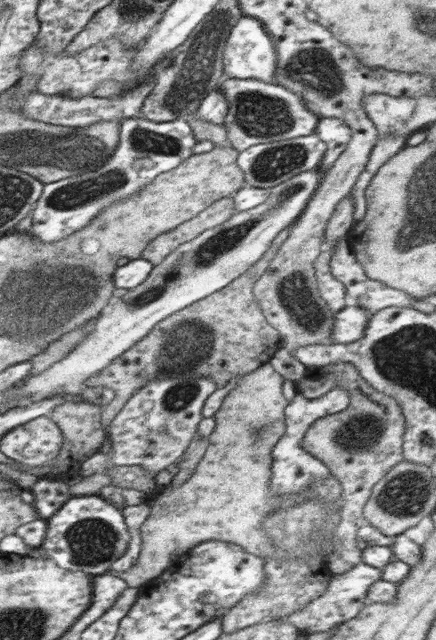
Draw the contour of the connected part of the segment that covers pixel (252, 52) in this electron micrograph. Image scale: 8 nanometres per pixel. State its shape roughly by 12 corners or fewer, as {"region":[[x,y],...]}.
{"region":[[260,20],[232,26],[222,70],[276,84],[278,56]]}

